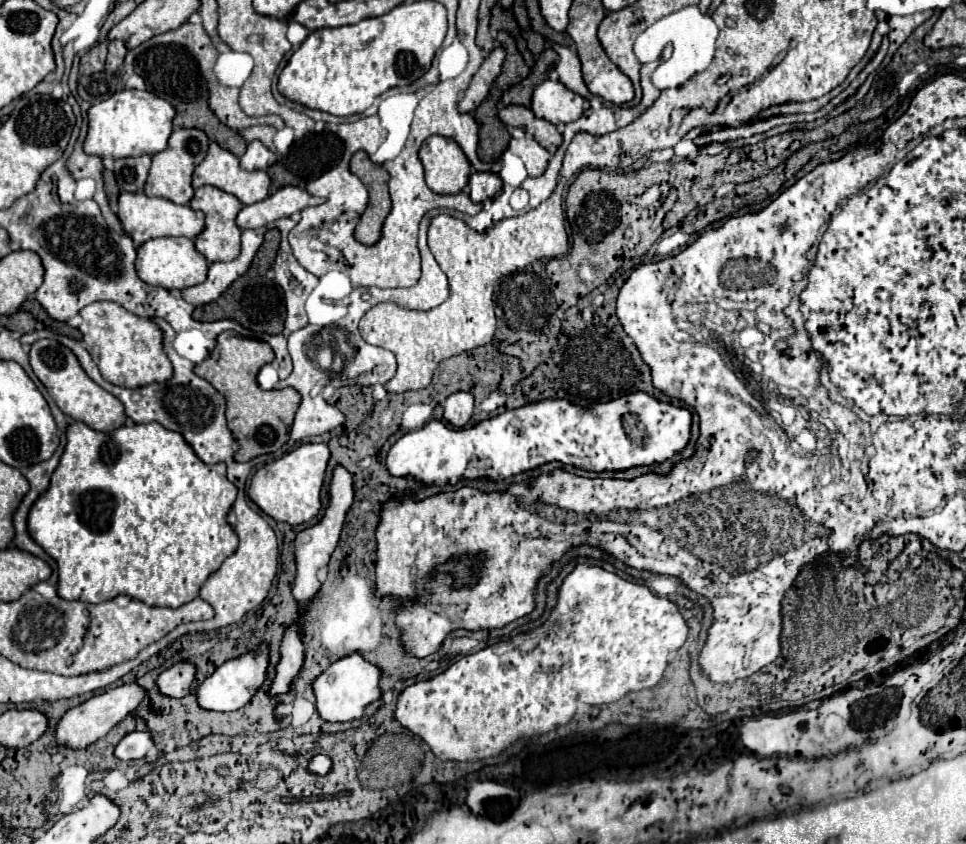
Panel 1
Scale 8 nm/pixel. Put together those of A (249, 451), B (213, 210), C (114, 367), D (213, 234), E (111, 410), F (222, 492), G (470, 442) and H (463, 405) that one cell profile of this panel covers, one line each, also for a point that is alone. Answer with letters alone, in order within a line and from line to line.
A
B D
C
E
F
G
H

